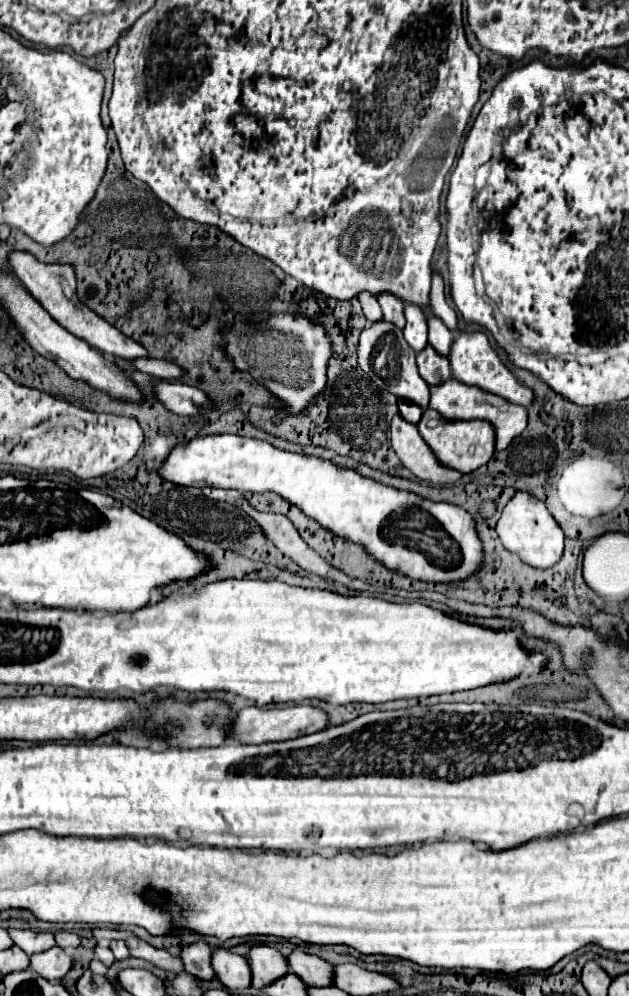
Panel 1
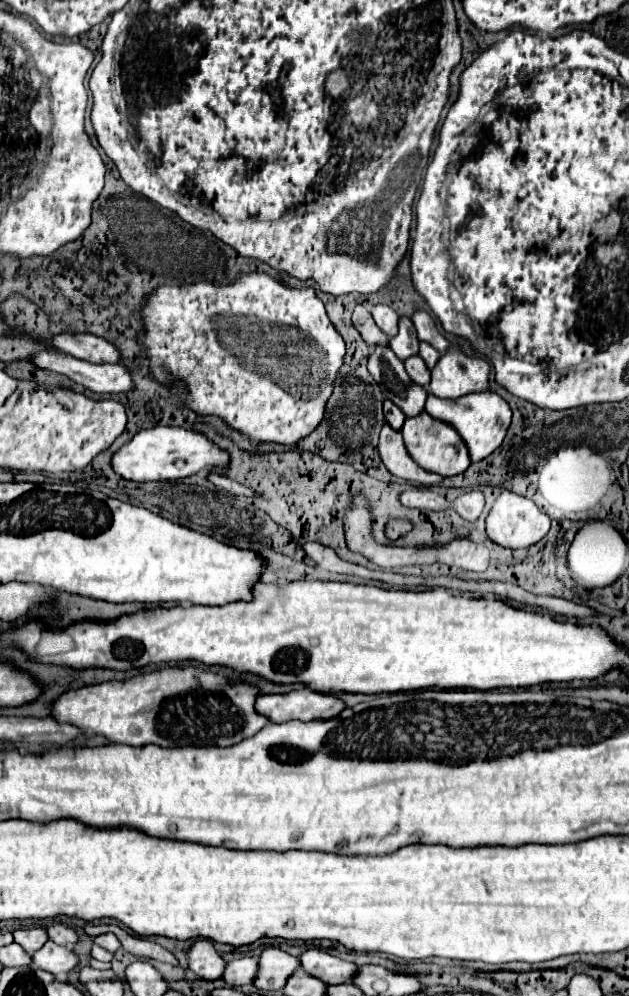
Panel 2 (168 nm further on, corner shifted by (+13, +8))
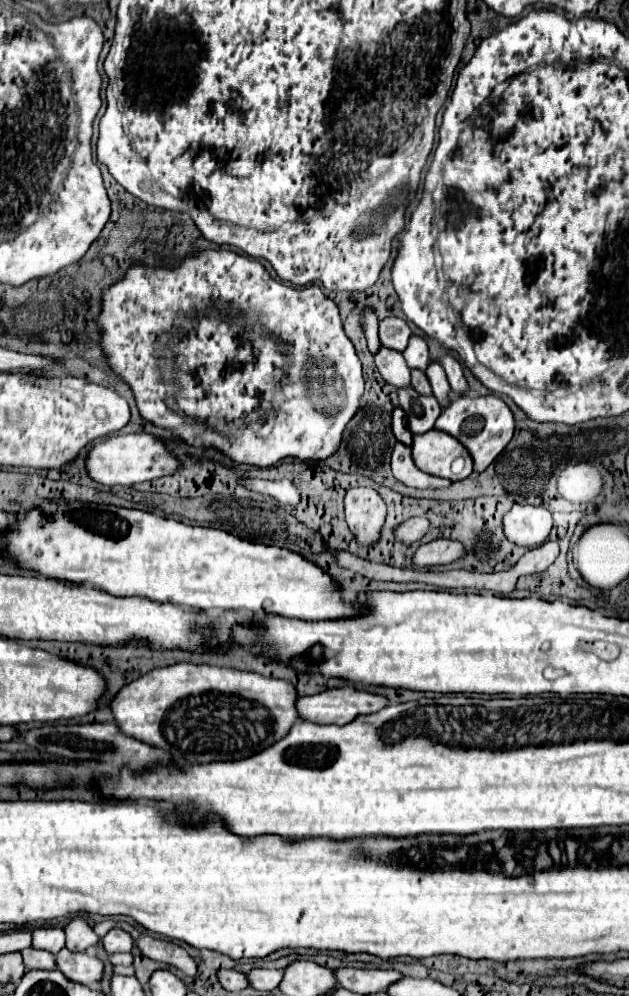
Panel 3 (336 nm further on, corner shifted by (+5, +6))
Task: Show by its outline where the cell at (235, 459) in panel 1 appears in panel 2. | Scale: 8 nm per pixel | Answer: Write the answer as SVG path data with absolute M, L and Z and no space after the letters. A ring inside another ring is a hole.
M154 427L138 431L128 443L124 443L110 459L114 473L128 481L174 481L198 473L204 467L214 471L224 469L230 463L226 451L210 443L202 433L184 427Z

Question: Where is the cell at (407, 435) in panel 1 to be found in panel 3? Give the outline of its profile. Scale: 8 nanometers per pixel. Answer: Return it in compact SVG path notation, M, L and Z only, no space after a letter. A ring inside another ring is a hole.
M396 443L392 451L392 475L402 481L408 487L418 487L418 489L438 489L438 487L448 487L452 481L442 479L442 477L432 477L424 471L420 471L414 465L412 459L412 449L404 443Z

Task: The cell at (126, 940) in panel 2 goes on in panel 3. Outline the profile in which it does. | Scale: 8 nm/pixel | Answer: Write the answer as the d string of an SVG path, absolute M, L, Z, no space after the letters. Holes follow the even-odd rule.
M106 919L98 925L94 925L94 931L96 935L104 937L110 929L114 927L120 927L124 929L126 933L130 933L134 937L134 943L136 947L140 949L142 955L146 955L148 959L154 959L154 961L162 961L166 965L174 965L176 969L180 969L184 975L190 975L194 977L196 975L196 963L194 959L176 943L172 941L164 941L164 939L154 939L150 935L140 935L132 923L128 921L114 921L114 919Z

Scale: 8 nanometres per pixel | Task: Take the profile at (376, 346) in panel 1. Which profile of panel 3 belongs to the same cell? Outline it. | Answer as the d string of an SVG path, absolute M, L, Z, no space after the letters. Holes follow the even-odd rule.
M412 385L402 387L400 391L396 391L396 395L398 395L398 405L408 415L408 425L412 433L424 433L434 427L438 415L442 413L442 407L438 399L434 399L434 395L422 399L420 395L416 395Z

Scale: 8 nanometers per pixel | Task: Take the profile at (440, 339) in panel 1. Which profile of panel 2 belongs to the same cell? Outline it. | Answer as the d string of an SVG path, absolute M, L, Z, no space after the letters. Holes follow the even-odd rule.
M420 343L420 353L418 355L424 359L424 363L426 363L428 369L434 369L434 365L440 359L440 353L436 353L436 349L432 349L430 345L424 345L424 343Z

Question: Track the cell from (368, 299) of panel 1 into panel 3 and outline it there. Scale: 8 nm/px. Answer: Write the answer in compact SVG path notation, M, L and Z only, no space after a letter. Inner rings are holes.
M380 347L380 351L376 351L374 359L376 359L376 367L380 369L386 383L394 385L396 389L410 383L410 369L404 363L404 357L400 351L392 351L390 347Z

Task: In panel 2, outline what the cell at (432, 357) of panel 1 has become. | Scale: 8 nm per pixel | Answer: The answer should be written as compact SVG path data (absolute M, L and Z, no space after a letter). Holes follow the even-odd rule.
M416 355L416 357L408 357L408 361L404 361L404 369L406 373L410 375L410 379L420 385L420 387L426 387L430 383L430 371L428 367L424 365L424 361Z

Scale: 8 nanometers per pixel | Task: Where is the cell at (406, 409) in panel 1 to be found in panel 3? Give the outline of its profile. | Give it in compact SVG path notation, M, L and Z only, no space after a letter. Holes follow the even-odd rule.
M396 407L392 413L392 433L400 443L406 443L406 445L412 443L412 433L408 431L408 419L400 407Z

